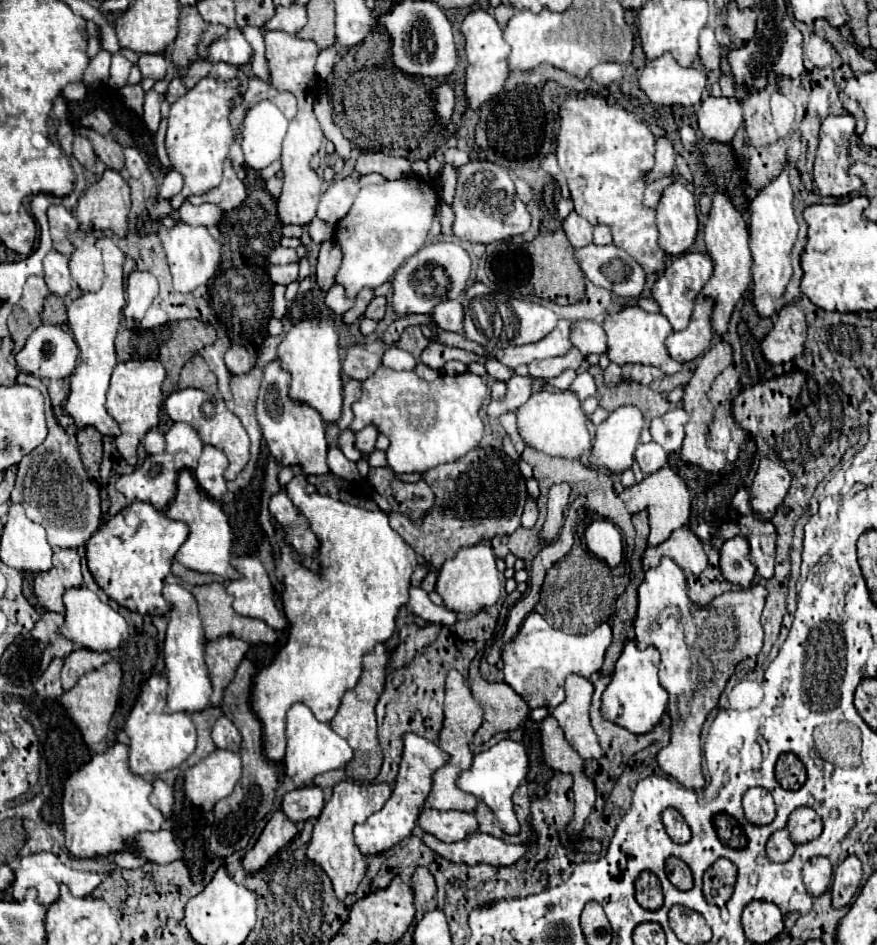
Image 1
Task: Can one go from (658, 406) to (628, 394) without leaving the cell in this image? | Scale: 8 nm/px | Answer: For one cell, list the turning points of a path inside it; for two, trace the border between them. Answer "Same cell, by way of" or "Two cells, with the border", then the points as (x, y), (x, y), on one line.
Same cell, by way of (643, 404)

